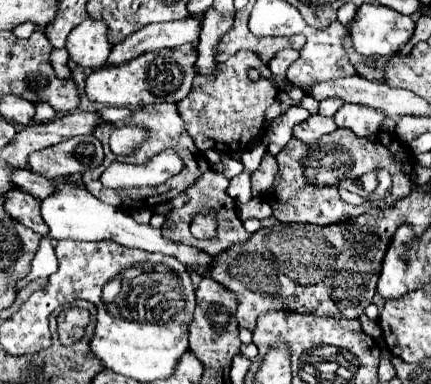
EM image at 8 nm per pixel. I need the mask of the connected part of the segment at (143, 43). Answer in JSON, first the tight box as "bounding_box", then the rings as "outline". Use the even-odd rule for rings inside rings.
{"bounding_box":[105,16,201,66],"outline":[[[189,16],[177,22],[161,22],[161,24],[143,26],[141,30],[129,34],[125,42],[111,48],[111,54],[105,66],[121,66],[147,52],[197,42],[199,30],[201,30],[201,18],[197,16]]]}

